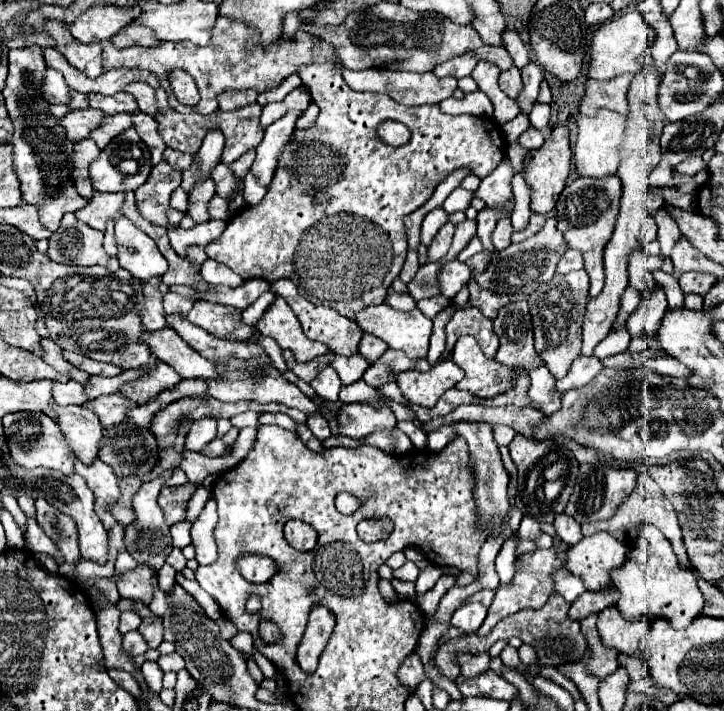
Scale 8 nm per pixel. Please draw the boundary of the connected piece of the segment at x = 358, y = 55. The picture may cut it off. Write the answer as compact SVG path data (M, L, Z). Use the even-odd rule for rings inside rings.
M381 2L379 6L375 6L375 10L351 14L351 18L347 18L347 22L343 22L341 26L307 24L303 26L303 30L329 42L343 66L349 70L389 68L407 72L431 72L437 64L483 46L473 26L453 24L447 22L447 18L443 18L441 14L423 14L389 2Z

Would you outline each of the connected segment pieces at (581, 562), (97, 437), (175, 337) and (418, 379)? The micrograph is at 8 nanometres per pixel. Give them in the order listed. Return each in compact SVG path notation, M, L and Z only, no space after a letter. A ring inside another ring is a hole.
M607 532L583 538L567 550L567 568L581 578L585 588L599 592L611 586L611 570L625 564L627 546Z
M53 402L57 412L57 424L73 450L73 454L85 464L91 466L101 450L103 426L95 414L85 406L59 406Z
M163 328L157 332L143 332L143 342L151 348L151 352L175 368L183 378L201 378L201 380L217 380L221 374L217 366L203 358L197 350L193 350L175 330Z
M443 360L437 366L433 366L429 372L417 372L417 370L407 370L401 372L397 378L397 386L401 388L403 396L417 406L435 406L439 396L453 388L461 378L463 370L451 360Z

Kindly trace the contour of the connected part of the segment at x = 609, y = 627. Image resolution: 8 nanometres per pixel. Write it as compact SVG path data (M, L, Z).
M613 606L597 616L597 630L603 646L627 656L637 652L637 646L647 636L649 628L651 622L647 622L647 618L641 618L639 622L627 622Z

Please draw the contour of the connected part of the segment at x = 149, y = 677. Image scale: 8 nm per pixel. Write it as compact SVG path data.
M145 661L143 666L141 666L141 672L143 672L143 678L149 686L151 692L159 694L163 690L161 686L161 678L163 678L163 670L159 668L159 665L156 661Z

